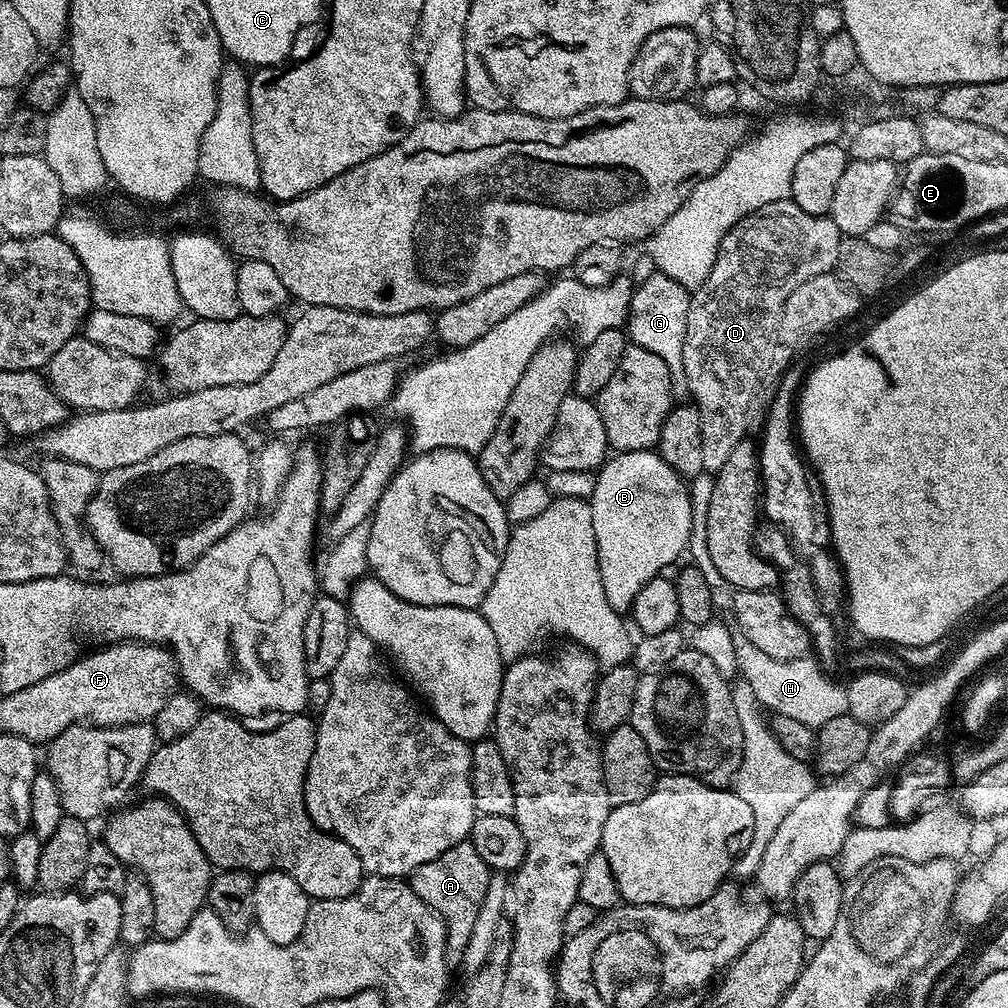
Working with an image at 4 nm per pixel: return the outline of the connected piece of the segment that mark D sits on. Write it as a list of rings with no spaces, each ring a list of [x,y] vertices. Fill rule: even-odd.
[[[791,198],[787,200],[779,200],[778,202],[770,202],[766,206],[762,206],[758,210],[754,210],[749,216],[744,216],[731,230],[722,238],[718,254],[714,258],[714,266],[710,270],[710,274],[706,278],[706,282],[702,282],[699,288],[691,293],[688,302],[688,313],[686,314],[686,334],[684,335],[684,345],[682,346],[682,366],[686,374],[686,382],[688,390],[694,390],[694,394],[698,394],[698,398],[702,400],[702,410],[700,414],[700,425],[702,434],[706,434],[706,442],[702,442],[702,466],[710,466],[710,472],[716,473],[722,470],[722,465],[726,463],[726,458],[730,458],[730,454],[734,451],[734,446],[741,440],[745,439],[748,434],[748,411],[752,408],[752,399],[756,396],[756,387],[760,384],[760,359],[764,356],[770,342],[773,343],[777,329],[780,327],[780,318],[782,310],[786,306],[786,298],[790,298],[790,294],[794,294],[794,290],[798,290],[798,286],[802,286],[802,282],[810,282],[810,278],[818,278],[822,274],[832,272],[836,266],[838,258],[838,246],[842,239],[842,234],[838,230],[838,226],[833,222],[831,215],[815,216],[814,214],[806,214],[806,210],[799,208]]]

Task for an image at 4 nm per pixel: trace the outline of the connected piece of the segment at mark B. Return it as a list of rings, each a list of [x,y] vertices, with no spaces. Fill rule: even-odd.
[[[659,451],[616,452],[596,472],[590,503],[602,590],[606,590],[611,608],[624,614],[646,582],[685,555],[692,529],[688,484],[662,459]]]

